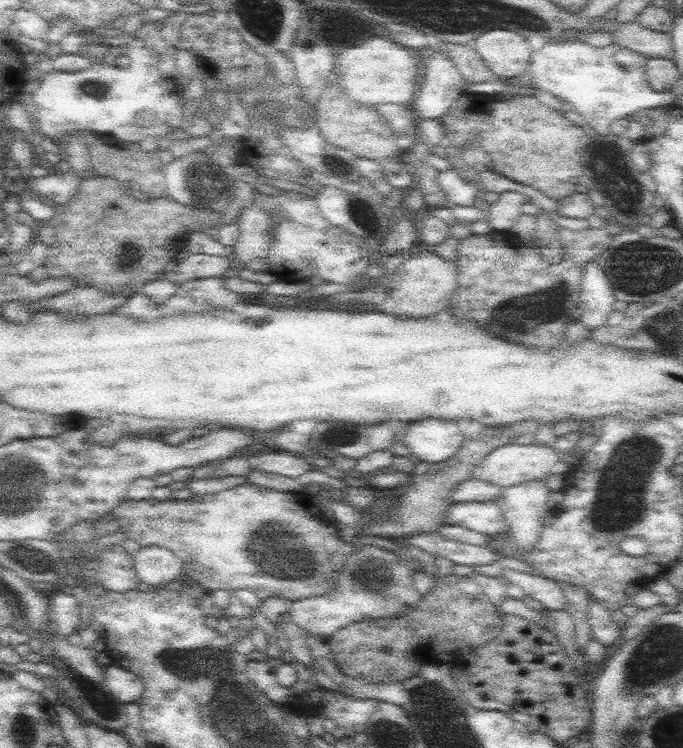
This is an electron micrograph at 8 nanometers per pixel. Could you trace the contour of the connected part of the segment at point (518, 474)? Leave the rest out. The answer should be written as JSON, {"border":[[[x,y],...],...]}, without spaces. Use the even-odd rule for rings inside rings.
{"border":[[[511,443],[490,452],[480,466],[474,468],[473,479],[486,481],[502,486],[502,490],[520,484],[520,482],[532,482],[534,480],[544,480],[551,475],[551,470],[562,460],[562,453],[556,447],[518,445]]]}

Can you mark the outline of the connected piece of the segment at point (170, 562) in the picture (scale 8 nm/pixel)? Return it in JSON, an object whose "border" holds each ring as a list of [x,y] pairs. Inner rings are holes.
{"border":[[[163,546],[142,547],[134,556],[134,574],[140,583],[162,588],[181,580],[183,562],[172,550]]]}

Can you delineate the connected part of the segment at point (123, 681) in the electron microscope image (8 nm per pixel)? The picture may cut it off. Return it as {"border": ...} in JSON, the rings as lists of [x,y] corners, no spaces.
{"border":[[[109,664],[104,669],[106,684],[110,692],[124,704],[140,700],[145,684],[135,672],[126,670],[122,666]]]}

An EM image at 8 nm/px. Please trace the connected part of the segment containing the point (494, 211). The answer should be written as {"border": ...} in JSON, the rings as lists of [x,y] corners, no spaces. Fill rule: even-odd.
{"border":[[[506,191],[499,195],[488,210],[489,224],[493,230],[509,231],[523,213],[523,204],[528,200],[528,195],[518,191]]]}

